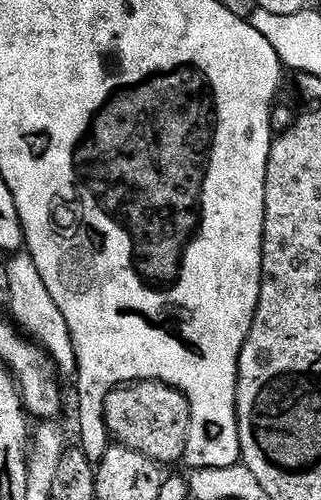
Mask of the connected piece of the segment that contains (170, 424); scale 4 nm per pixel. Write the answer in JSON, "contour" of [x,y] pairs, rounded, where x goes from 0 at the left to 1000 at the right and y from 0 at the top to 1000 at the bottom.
{"contour":[[[411,762],[405,770],[371,770],[327,798],[321,828],[333,864],[368,888],[402,894],[414,902],[439,902],[439,910],[495,924],[511,934],[561,928],[570,922],[595,852],[595,816],[589,798],[576,798],[561,778],[542,778],[536,770],[498,762]]]}

